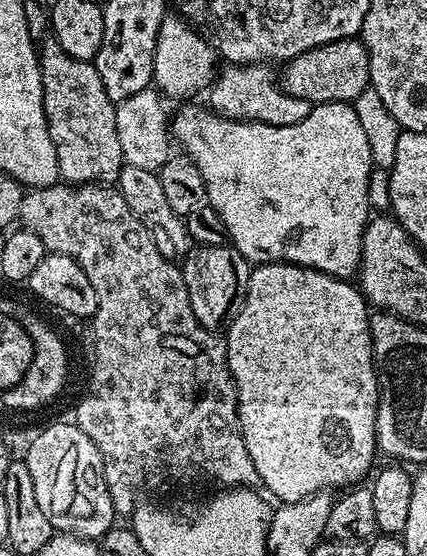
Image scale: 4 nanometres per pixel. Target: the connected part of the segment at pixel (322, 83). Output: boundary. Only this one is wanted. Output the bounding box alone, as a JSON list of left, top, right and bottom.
[279,37,370,105]

